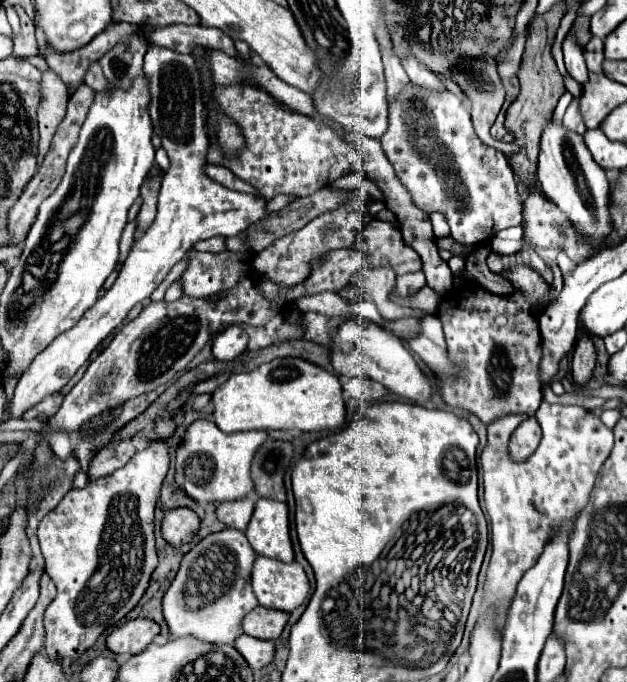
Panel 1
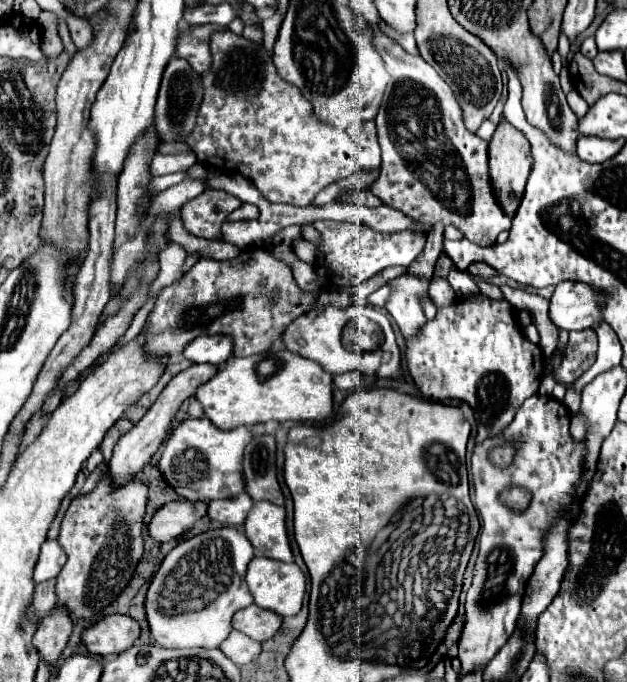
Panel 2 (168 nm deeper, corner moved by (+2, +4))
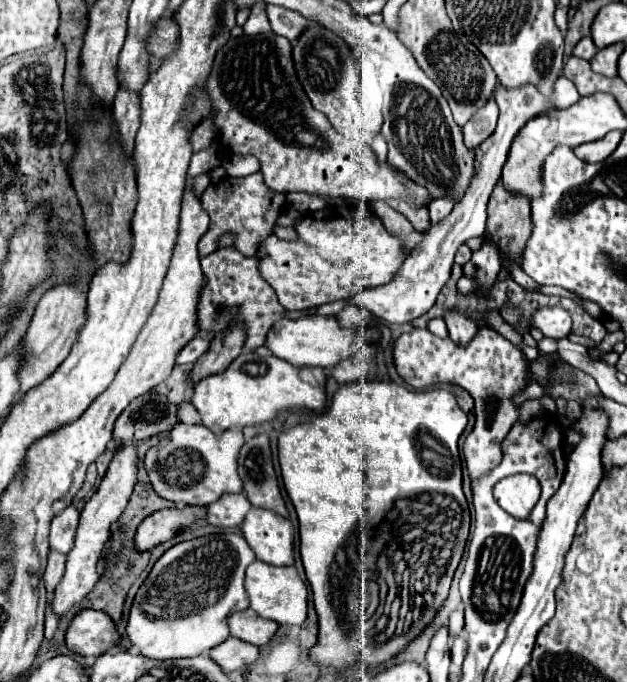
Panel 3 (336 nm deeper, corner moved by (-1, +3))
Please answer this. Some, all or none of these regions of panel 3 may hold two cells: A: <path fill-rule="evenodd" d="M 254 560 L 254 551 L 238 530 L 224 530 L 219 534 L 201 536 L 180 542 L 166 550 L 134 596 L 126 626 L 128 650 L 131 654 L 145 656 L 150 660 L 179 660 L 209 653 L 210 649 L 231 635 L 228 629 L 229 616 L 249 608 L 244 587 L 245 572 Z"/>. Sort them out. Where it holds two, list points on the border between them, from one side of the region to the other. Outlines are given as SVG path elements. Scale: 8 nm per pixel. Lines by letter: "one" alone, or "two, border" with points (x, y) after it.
A: one

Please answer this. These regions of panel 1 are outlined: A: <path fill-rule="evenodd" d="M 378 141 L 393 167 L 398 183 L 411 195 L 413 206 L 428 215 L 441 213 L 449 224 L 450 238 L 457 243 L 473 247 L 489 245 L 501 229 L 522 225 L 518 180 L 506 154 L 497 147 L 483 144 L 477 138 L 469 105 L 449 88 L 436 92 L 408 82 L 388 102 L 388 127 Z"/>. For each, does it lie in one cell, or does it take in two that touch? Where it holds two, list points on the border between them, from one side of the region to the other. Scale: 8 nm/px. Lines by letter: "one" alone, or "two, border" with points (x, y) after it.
A: one

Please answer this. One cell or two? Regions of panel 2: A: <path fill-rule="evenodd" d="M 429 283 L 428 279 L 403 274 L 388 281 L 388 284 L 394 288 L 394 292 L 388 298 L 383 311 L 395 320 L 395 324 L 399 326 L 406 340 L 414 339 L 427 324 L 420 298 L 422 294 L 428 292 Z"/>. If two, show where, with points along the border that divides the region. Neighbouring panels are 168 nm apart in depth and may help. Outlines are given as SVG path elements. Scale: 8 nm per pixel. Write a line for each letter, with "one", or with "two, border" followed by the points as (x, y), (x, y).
A: one

